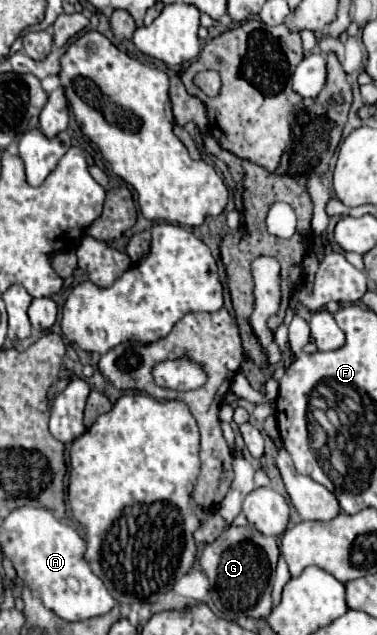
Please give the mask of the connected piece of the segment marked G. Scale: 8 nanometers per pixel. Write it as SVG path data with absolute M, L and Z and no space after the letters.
M230 525L214 543L204 547L200 565L210 581L210 597L224 619L236 619L242 613L254 619L266 619L270 615L276 561L276 537L266 537L252 527Z

